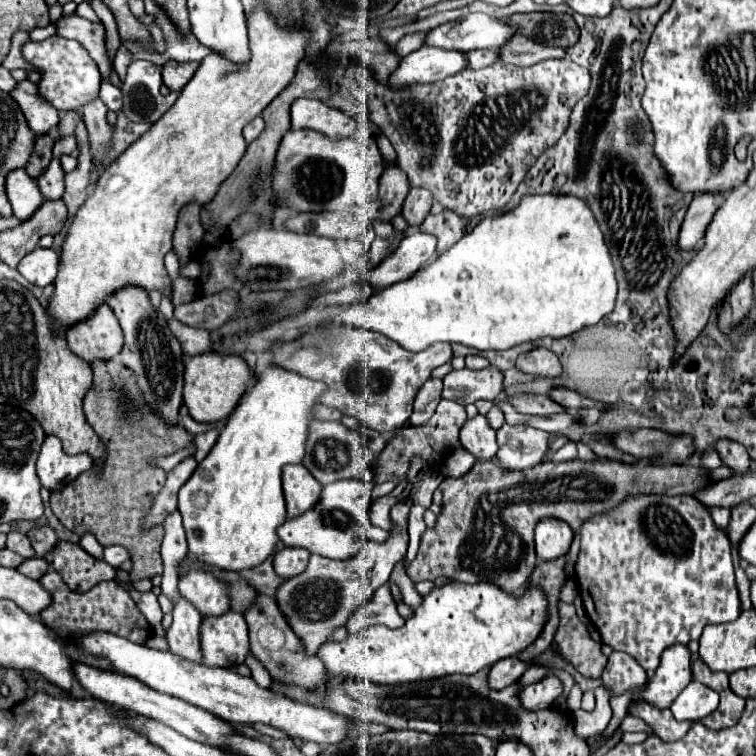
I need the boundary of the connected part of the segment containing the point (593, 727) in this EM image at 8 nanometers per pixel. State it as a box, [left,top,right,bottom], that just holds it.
[573,686,611,742]

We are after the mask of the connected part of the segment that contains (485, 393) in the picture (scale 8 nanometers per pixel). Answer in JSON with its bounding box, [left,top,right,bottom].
[443,366,503,404]

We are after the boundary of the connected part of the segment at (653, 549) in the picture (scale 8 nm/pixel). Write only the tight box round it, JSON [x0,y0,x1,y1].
[575,494,741,670]

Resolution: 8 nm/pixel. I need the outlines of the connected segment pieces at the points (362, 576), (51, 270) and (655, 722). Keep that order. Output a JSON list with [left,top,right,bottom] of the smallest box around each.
[[277,496,413,654],[17,248,59,288],[631,704,691,742]]

